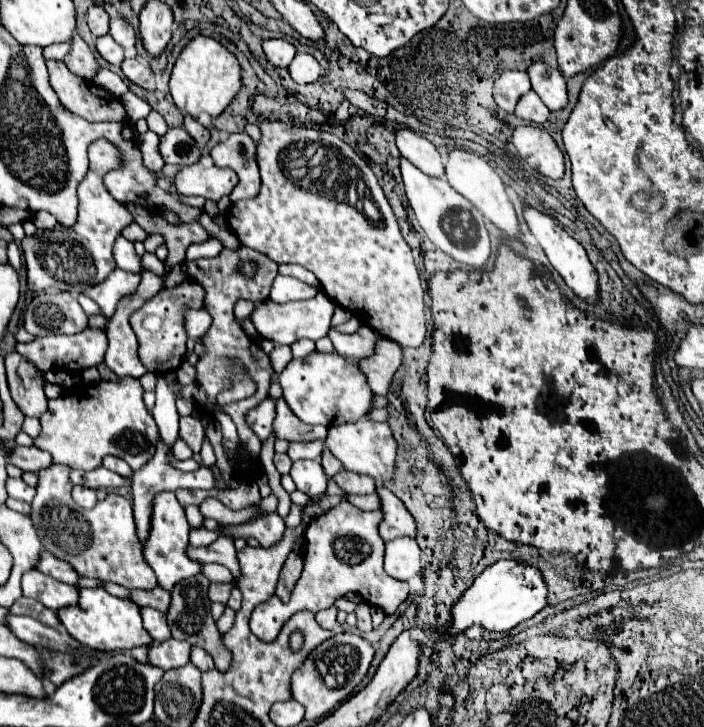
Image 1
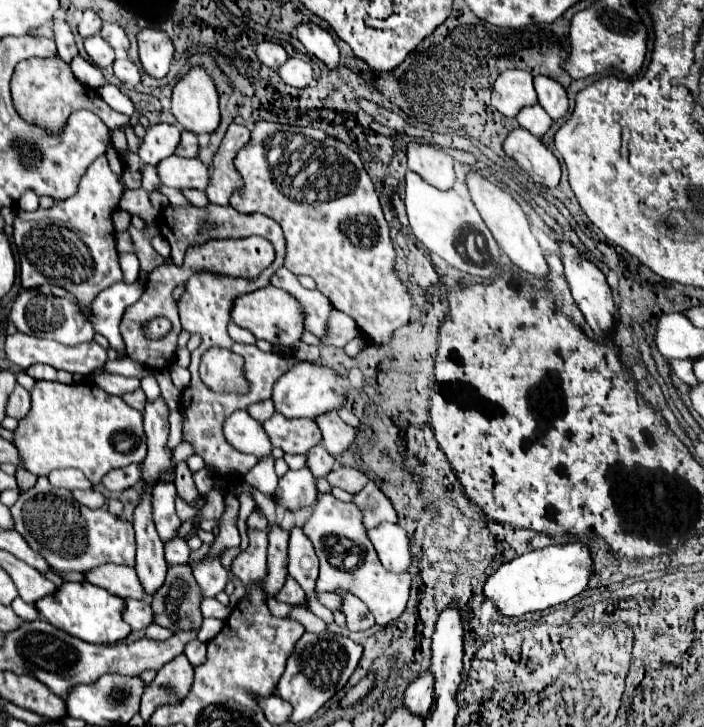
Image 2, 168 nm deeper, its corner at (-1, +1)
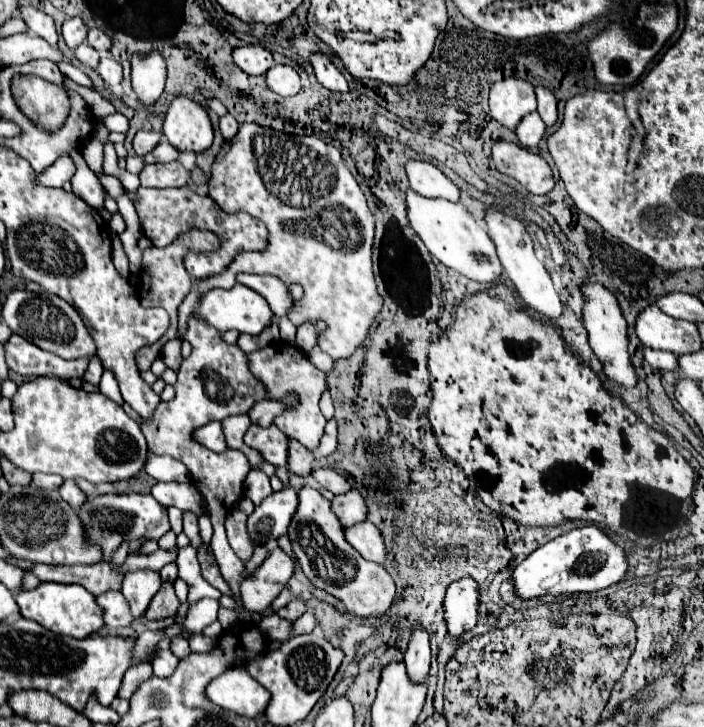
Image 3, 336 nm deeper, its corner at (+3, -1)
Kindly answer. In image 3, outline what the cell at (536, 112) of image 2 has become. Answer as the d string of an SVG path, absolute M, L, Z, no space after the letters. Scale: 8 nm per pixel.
M532 112L532 114L524 116L522 122L516 128L516 136L518 136L518 142L520 142L522 148L538 146L544 132L546 132L546 124L540 120L538 112Z

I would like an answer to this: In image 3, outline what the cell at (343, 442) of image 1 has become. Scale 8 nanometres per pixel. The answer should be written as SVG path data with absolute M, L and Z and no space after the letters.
M282 340L272 342L256 352L250 352L250 354L246 354L246 358L250 364L250 372L256 376L256 380L260 380L264 384L264 388L268 392L266 400L282 400L288 394L298 396L298 404L292 408L286 408L280 416L276 416L274 424L286 436L298 440L308 450L316 450L318 442L324 434L324 426L326 426L326 420L318 408L320 396L326 390L326 374L320 372L300 348L296 348L294 344L282 342Z

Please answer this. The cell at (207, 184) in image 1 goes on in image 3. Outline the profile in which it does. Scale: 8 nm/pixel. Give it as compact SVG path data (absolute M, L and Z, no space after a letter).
M168 162L168 164L146 164L140 172L142 186L152 188L180 188L186 186L188 170L180 162Z

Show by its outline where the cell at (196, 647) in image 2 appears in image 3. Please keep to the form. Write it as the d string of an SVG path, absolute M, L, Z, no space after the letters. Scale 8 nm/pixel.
M172 638L172 642L170 642L170 652L174 652L176 658L188 656L188 654L190 654L188 640L184 640L184 638Z

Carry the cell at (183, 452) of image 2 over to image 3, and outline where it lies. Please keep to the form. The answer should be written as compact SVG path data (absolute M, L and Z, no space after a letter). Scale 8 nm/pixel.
M158 482L152 486L152 496L166 508L176 506L182 512L192 512L196 516L204 514L204 502L200 498L200 492L192 488L192 482Z

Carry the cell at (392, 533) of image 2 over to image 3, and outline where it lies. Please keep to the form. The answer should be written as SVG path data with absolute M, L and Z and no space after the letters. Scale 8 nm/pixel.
M362 522L352 528L344 528L344 538L352 548L356 548L366 560L382 564L386 558L384 540L380 536L380 530L372 522Z

